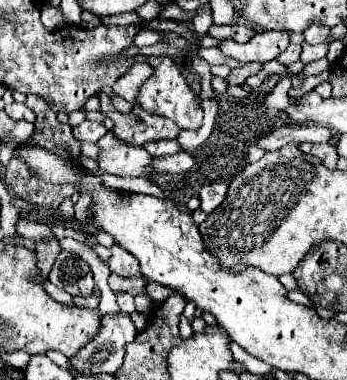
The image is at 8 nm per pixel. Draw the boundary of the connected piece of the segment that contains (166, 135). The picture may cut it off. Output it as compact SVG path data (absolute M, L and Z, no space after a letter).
M101 93L99 101L101 101L101 111L115 123L113 127L115 137L127 141L129 145L137 147L143 145L145 141L177 139L177 135L181 133L181 129L173 121L147 113L137 103L133 105L131 113L119 113L113 107L111 97L107 93Z

